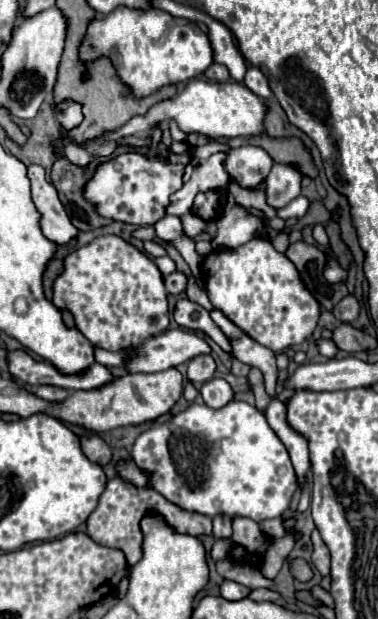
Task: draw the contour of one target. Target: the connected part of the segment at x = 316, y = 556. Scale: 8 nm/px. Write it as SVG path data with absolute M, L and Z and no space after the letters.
M316 530L312 532L312 562L322 576L330 574L330 552Z

